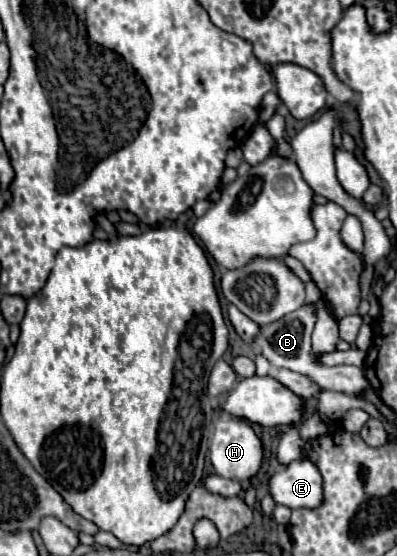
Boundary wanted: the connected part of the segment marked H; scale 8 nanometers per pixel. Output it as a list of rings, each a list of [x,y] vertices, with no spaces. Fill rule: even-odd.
[[[220,417],[214,429],[214,437],[210,443],[210,461],[214,465],[214,471],[220,477],[226,479],[236,479],[236,481],[246,481],[252,479],[260,467],[262,467],[262,459],[264,459],[264,447],[262,441],[258,439],[258,435],[254,433],[254,429],[250,427],[248,421],[242,419],[230,419],[230,417]]]

